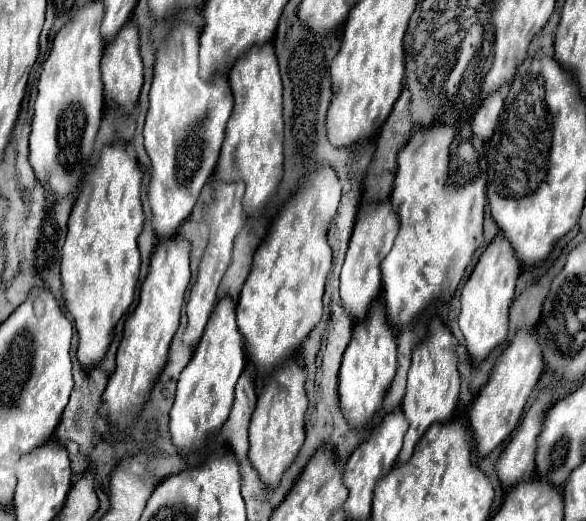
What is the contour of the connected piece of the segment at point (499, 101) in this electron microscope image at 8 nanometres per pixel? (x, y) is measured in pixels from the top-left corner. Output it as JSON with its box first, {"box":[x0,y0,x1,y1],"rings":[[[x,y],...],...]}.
{"box":[472,91,504,139],"rings":[[[494,91],[490,93],[480,109],[476,111],[474,119],[472,119],[472,133],[480,139],[490,139],[494,129],[496,129],[496,123],[498,123],[498,115],[502,111],[502,105],[504,105],[504,97],[502,97],[502,91]]]}

